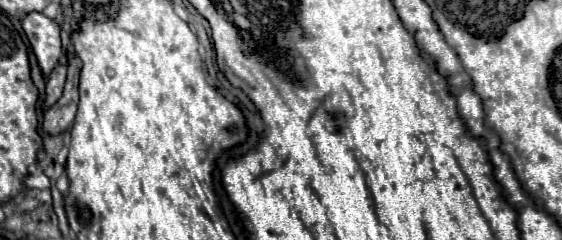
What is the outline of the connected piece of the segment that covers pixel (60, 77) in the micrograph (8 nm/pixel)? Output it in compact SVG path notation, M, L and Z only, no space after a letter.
M56 65L56 69L52 71L52 75L46 81L46 99L42 103L44 109L48 109L62 97L62 89L66 83L66 65Z

